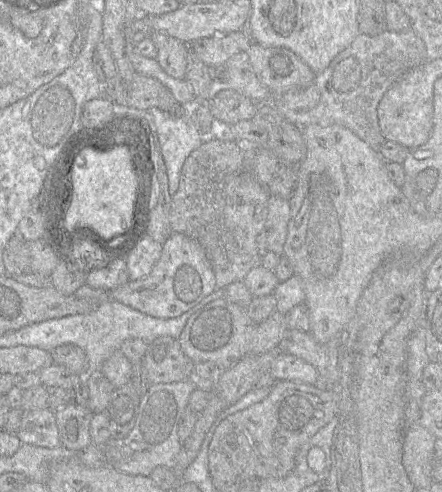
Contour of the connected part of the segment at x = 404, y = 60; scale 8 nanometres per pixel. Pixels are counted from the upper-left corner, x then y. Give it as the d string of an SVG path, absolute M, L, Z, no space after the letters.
M412 28L402 32L387 29L375 36L359 33L325 70L316 74L310 86L274 97L274 105L286 120L300 129L310 124L341 125L379 153L386 140L377 116L381 98L405 73L426 61L425 43Z

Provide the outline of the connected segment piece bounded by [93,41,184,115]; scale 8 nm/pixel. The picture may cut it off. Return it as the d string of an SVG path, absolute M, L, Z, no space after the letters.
M100 41L94 51L93 66L97 72L100 83L103 86L103 95L110 99L115 105L123 105L148 111L151 108L158 108L171 115L183 115L184 107L173 97L171 92L159 81L145 77L135 72L131 82L124 82L119 76L113 55L110 49Z

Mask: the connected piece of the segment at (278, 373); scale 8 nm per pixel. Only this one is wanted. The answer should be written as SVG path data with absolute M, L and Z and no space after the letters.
M280 352L269 370L278 381L296 381L315 385L318 372L306 361Z

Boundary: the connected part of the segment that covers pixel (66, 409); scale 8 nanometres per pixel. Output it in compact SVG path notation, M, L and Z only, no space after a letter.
M67 404L55 412L61 446L78 453L91 443L90 422L93 413L87 407Z

